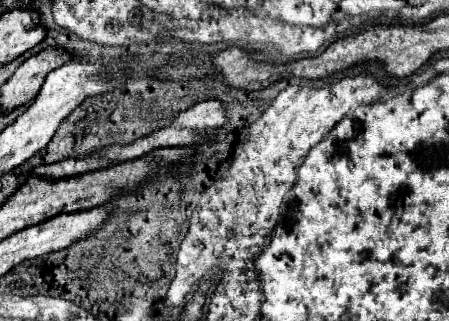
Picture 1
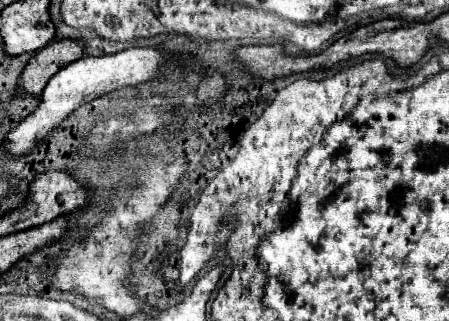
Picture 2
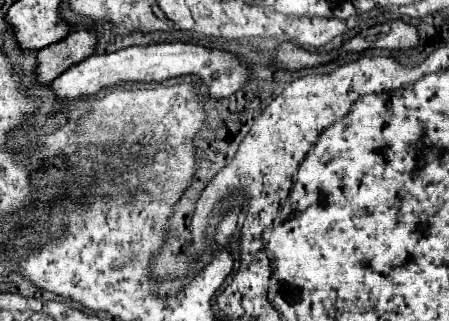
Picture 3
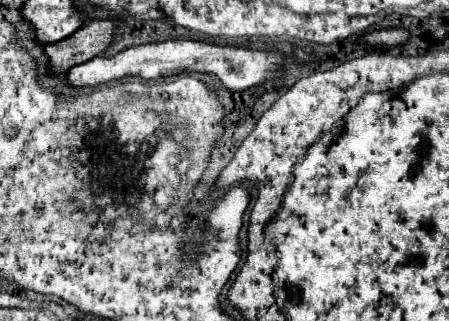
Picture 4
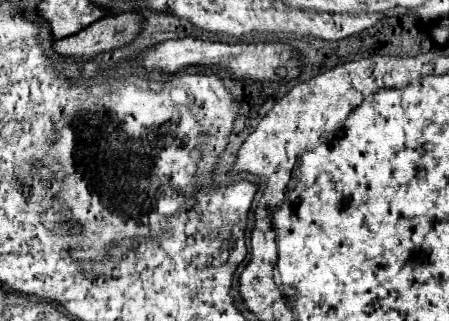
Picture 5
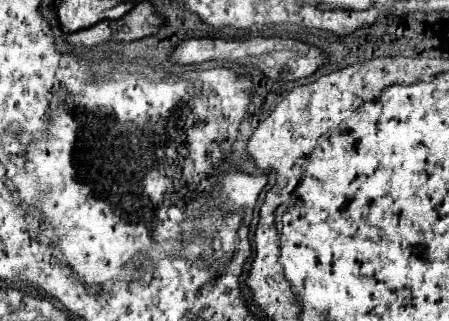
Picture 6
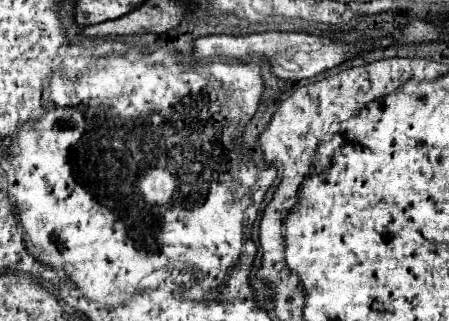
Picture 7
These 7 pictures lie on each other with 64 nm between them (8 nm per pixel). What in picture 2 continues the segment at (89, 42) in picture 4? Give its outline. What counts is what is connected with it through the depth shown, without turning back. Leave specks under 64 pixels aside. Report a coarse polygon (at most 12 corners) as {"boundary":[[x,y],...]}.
{"boundary":[[54,40],[36,52],[20,86],[40,94],[64,66],[84,56],[82,40]]}

